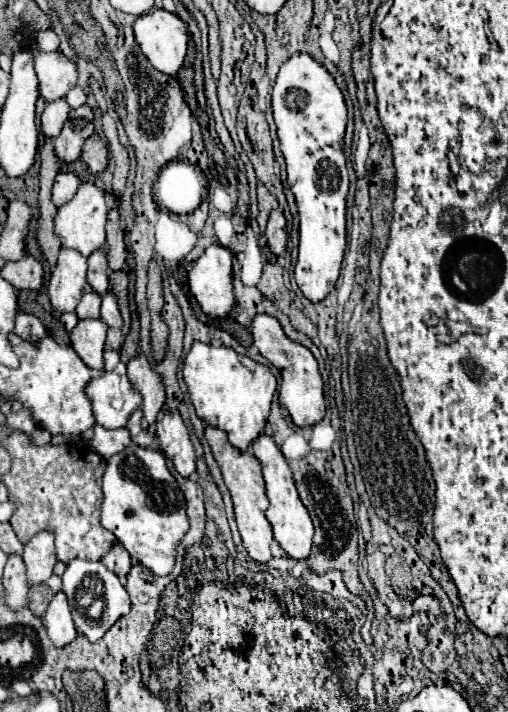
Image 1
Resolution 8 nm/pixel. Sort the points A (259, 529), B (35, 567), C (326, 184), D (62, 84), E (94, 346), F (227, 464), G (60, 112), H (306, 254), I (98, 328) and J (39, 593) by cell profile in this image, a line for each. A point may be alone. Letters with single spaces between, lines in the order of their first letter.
A F
B
C H
D
E I
G
J

